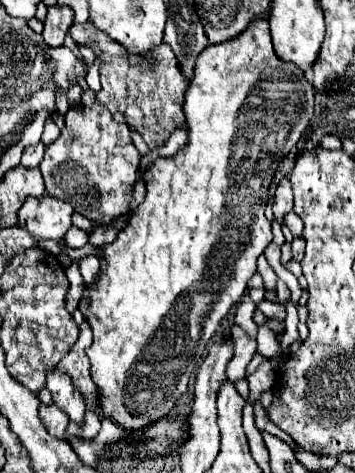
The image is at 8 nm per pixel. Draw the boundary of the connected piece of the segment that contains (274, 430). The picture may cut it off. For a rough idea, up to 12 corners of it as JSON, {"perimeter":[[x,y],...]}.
{"perimeter":[[255,402],[255,424],[259,430],[275,434],[293,448],[283,430],[267,420],[267,414],[259,402]]}

